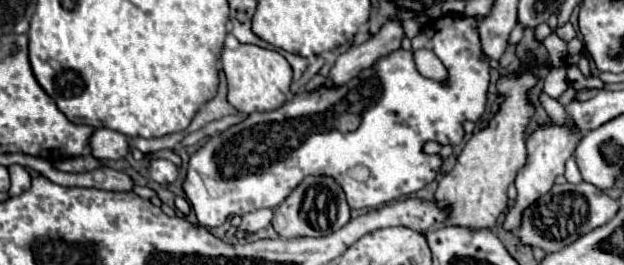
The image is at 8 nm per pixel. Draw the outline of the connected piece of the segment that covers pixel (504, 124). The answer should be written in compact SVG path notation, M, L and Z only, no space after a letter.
M525 56L521 60L521 70L509 76L499 76L497 94L503 98L499 112L489 118L489 124L477 130L457 156L455 168L443 176L435 192L439 206L449 206L449 224L491 228L501 212L507 210L507 186L515 180L517 170L527 160L525 132L535 114L535 104L529 102L529 90L539 82L535 72L537 58Z

